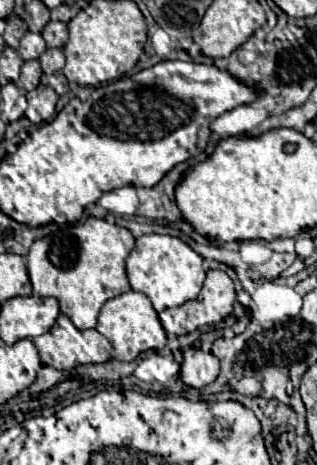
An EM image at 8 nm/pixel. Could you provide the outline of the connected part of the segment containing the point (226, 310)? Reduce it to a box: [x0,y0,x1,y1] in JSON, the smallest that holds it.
[159,271,236,336]

